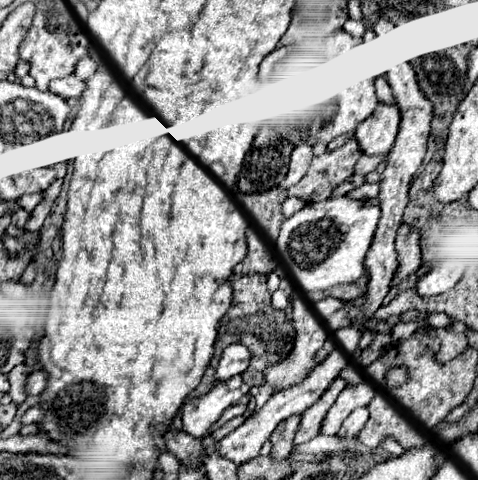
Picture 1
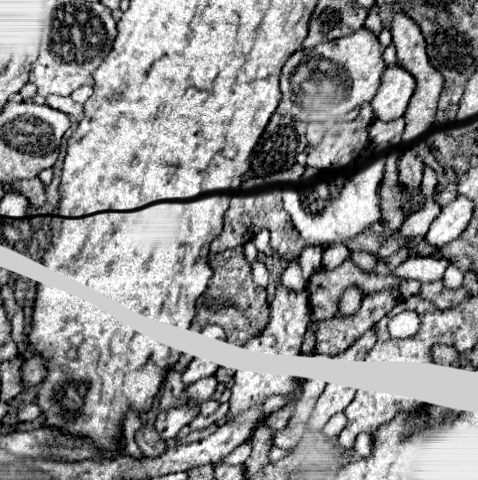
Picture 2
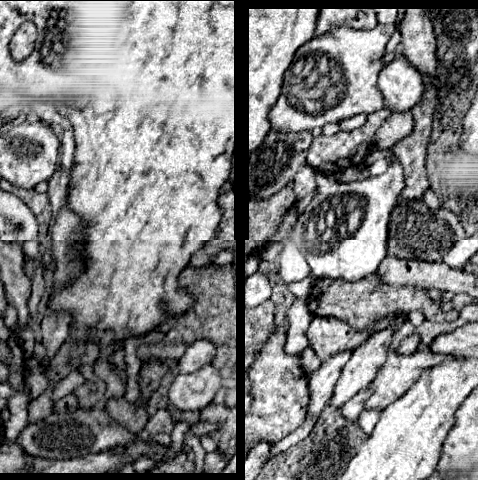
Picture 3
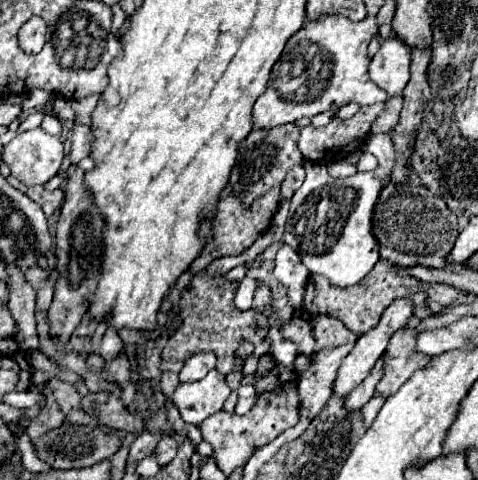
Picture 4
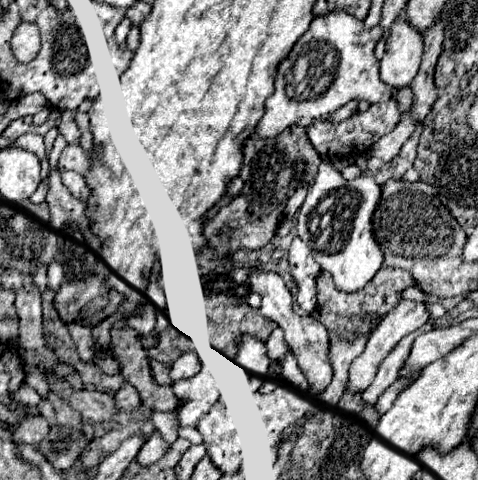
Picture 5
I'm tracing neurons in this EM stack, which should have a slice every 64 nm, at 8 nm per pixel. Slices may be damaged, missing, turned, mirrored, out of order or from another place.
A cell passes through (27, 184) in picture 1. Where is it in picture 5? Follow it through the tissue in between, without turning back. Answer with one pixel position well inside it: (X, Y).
(15, 173)

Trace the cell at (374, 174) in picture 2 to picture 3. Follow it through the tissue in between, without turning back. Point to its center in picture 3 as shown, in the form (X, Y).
(343, 233)

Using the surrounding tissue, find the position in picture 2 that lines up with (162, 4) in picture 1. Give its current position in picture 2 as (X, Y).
(188, 3)

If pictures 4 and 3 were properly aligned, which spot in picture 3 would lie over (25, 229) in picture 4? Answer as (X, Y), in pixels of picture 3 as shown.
(19, 229)

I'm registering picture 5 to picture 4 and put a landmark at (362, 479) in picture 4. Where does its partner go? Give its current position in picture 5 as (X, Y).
(382, 462)

